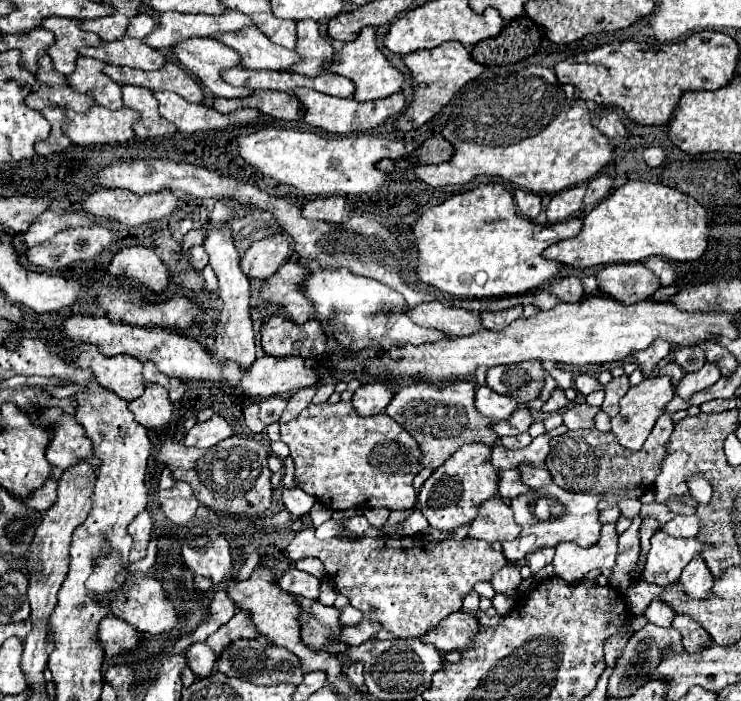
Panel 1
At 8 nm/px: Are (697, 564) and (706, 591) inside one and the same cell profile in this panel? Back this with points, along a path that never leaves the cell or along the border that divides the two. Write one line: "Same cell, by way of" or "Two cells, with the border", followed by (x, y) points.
Same cell, by way of (701, 571)

